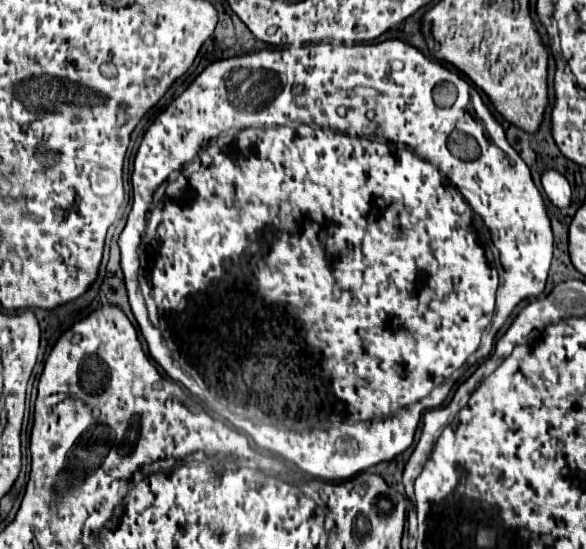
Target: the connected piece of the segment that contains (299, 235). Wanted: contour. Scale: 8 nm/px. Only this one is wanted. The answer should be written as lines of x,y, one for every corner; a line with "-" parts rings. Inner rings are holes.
397,39
381,41
381,43
355,43
355,45
315,43
315,45
307,45
307,47
287,47
287,49
275,49
275,51
255,51
255,53
249,53
249,55
245,55
245,57
231,57
231,59
221,59
221,61
211,63
211,65
209,65
209,67
207,67
207,69
205,69
205,71
189,85
189,89
183,91
183,93
181,93
181,95
179,95
179,97
177,97
177,99
175,99
175,101
173,101
173,103
171,103
171,105
169,105
155,121
153,121
153,125
147,129
147,133
145,133
141,145
139,145
139,151
137,151
137,155
135,155
135,171
133,171
133,179
131,179
131,181
133,181
133,207
131,207
129,217
127,217
127,225
125,225
125,229
123,229
121,237
119,237
119,247
121,247
121,267
131,267
131,265
135,265
137,261
141,261
139,283
141,283
141,289
143,289
143,297
145,297
145,301
147,301
149,313
147,313
147,309
145,309
145,313
139,313
137,319
139,319
141,333
143,333
143,337
147,339
151,357
165,369
165,373
167,373
173,381
183,383
193,395
197,395
201,401
205,401
207,407
209,407
211,411
215,411
217,415
221,415
223,419
227,419
237,431
247,433
247,435
257,443
259,449
265,449
265,451
269,451
269,453
275,453
275,455
279,455
281,459
285,459
285,461
293,463
295,467
299,467
303,473
307,473
307,475
311,475
311,477
327,479
327,481
351,479
353,475
365,471
367,467
373,467
373,465
383,463
383,461
391,461
395,455
403,453
403,451
413,443
415,429
417,429
420,423
422,412
441,406
454,387
457,379
451,379
449,375
451,375
455,369
459,369
461,363
465,363
467,357
469,357
471,353
474,353
471,357
488,357
490,355
495,336
482,335
481,341
483,329
491,323
491,331
497,333
499,327
507,321
507,317
513,313
513,309
515,309
523,299
537,297
539,293
543,293
545,281
547,281
547,273
549,273
549,265
551,265
551,257
553,257
553,233
551,233
551,223
549,223
549,217
547,217
547,211
545,211
543,197
541,197
539,189
535,187
535,183
533,183
533,179
531,179
529,167
527,167
525,161
519,157
519,153
507,143
503,127
501,127
499,121
491,115
491,111
489,111
489,107
483,103
479,91
477,91
469,81
465,81
461,75
449,71
447,67
443,67
441,63
437,63
437,61
433,61
433,59
427,59
419,49
415,49
415,47
411,47
411,45
403,43
403,41
397,41
-
391,63
394,63
394,67
401,67
401,71
391,71
-
441,81
451,81
451,83
457,87
457,91
459,91
459,93
457,93
457,101
455,101
453,107
449,107
449,109
441,109
441,107
437,107
437,105
433,103
431,91
433,91
433,87
435,87
437,83
441,83
-
363,84
367,84
369,87
375,87
375,89
379,91
379,95
367,97
367,99
365,99
365,97
355,97
355,93
349,91
349,89
363,86
-
307,97
317,97
317,99
315,99
317,105
313,105
313,107
317,107
317,109
319,109
319,97
321,97
321,101
325,101
323,97
333,97
333,99
327,99
327,101
335,101
335,97
347,97
345,101
339,99
339,101
341,101
339,105
343,105
343,107
347,107
347,109
355,109
355,111
349,111
351,115
359,115
359,117
361,117
361,115
363,115
365,111
369,111
369,109
375,113
375,117
373,117
373,121
371,121
371,129
365,129
365,125
367,125
367,119
365,119
365,117
363,117
363,123
361,123
361,125
349,121
349,129
345,129
345,131
335,129
335,125
331,125
331,127
307,127
-
449,133
453,133
453,147
459,147
459,143
457,143
457,133
471,137
471,139
477,143
477,147
463,147
463,159
459,159
459,157
455,157
455,155
449,151
449,147
447,147
447,137
449,137
-
173,171
181,171
181,175
177,177
177,181
173,181
173,183
167,185
165,197
157,203
155,209
151,209
153,193
159,189
161,183
165,183
165,181
169,179
169,175
171,175
-
443,175
449,177
449,181
453,181
453,185
447,183
443,186
-
465,201
471,205
471,209
473,209
477,215
481,215
481,219
485,221
489,233
493,233
493,243
495,243
495,247
497,247
499,253
501,253
501,255
499,255
499,261
501,261
501,267
503,267
503,271
505,271
505,277
501,279
501,285
499,285
497,267
495,267
493,263
487,261
485,249
483,249
481,243
479,243
479,233
477,233
477,227
475,227
475,223
473,223
473,211
469,209
469,205
467,205
-
143,221
147,221
145,227
141,225
141,227
137,227
139,231
135,231
133,227
139,225
139,223
143,223
-
179,361
181,361
181,363
187,361
193,369
197,369
197,373
203,377
203,381
205,381
205,385
207,385
209,389
197,389
197,381
193,381
193,377
189,377
189,373
185,373
185,369
181,369
181,363
179,363

